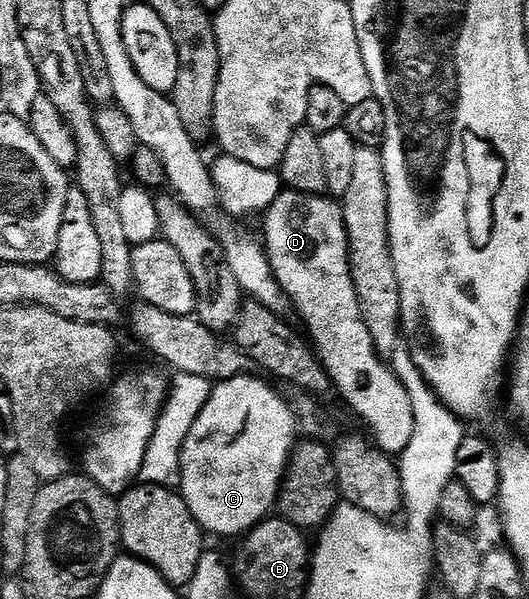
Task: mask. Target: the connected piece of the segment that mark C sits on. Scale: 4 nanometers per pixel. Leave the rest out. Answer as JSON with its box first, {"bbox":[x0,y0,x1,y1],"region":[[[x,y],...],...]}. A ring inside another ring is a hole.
{"bbox":[179,373,297,537],"region":[[[242,373],[231,380],[216,382],[205,409],[201,409],[201,417],[193,421],[193,429],[189,429],[189,437],[185,437],[179,487],[193,517],[204,532],[210,534],[212,531],[215,535],[239,537],[272,514],[297,442],[297,426],[288,402],[266,383],[266,378],[254,379],[252,375]]]}

